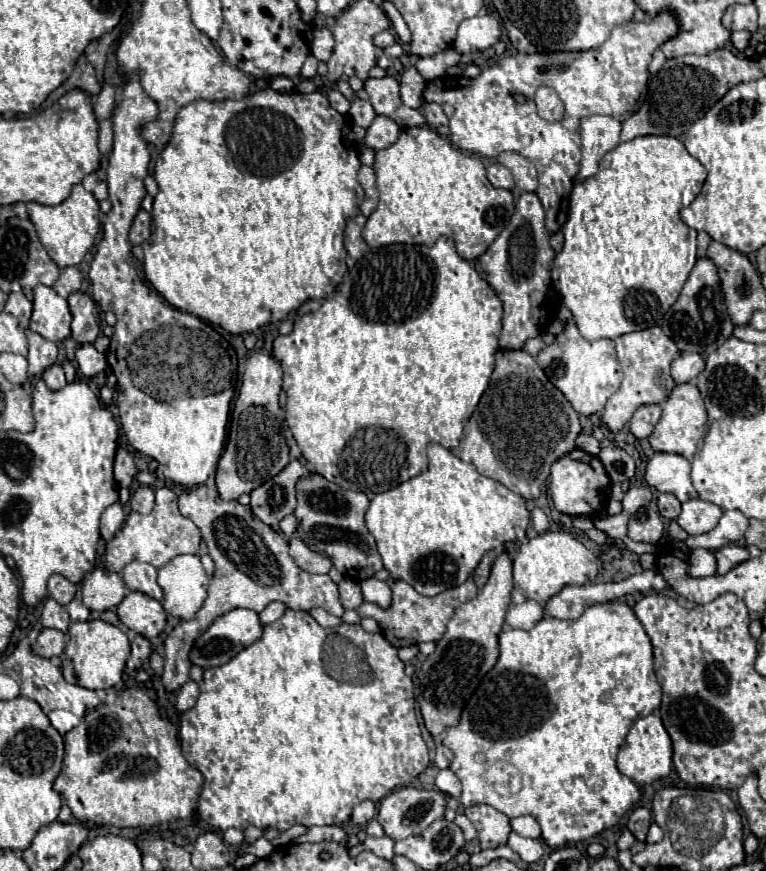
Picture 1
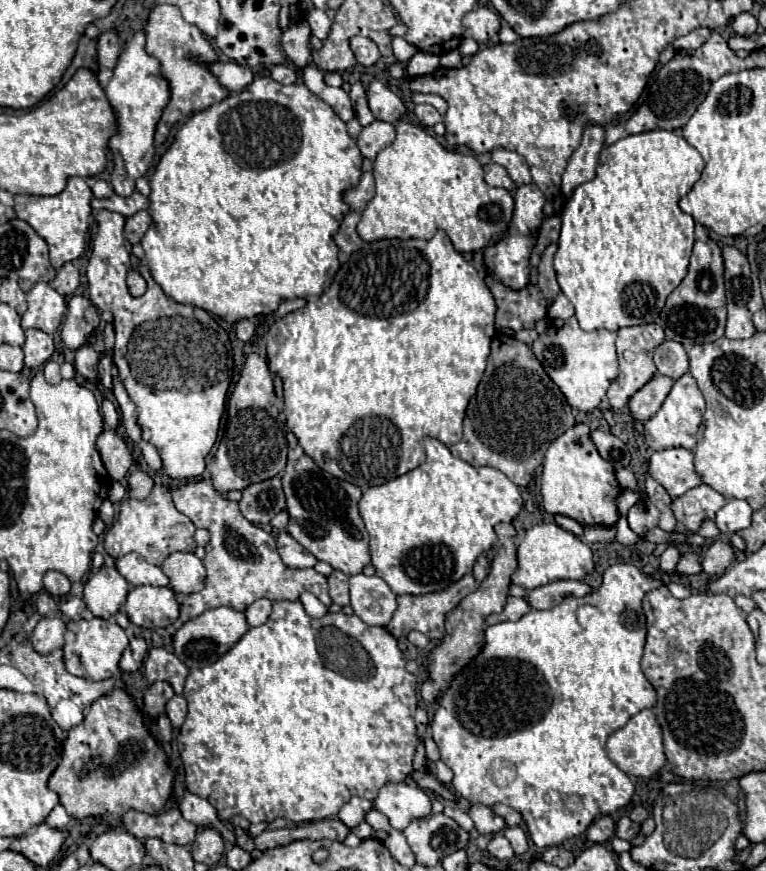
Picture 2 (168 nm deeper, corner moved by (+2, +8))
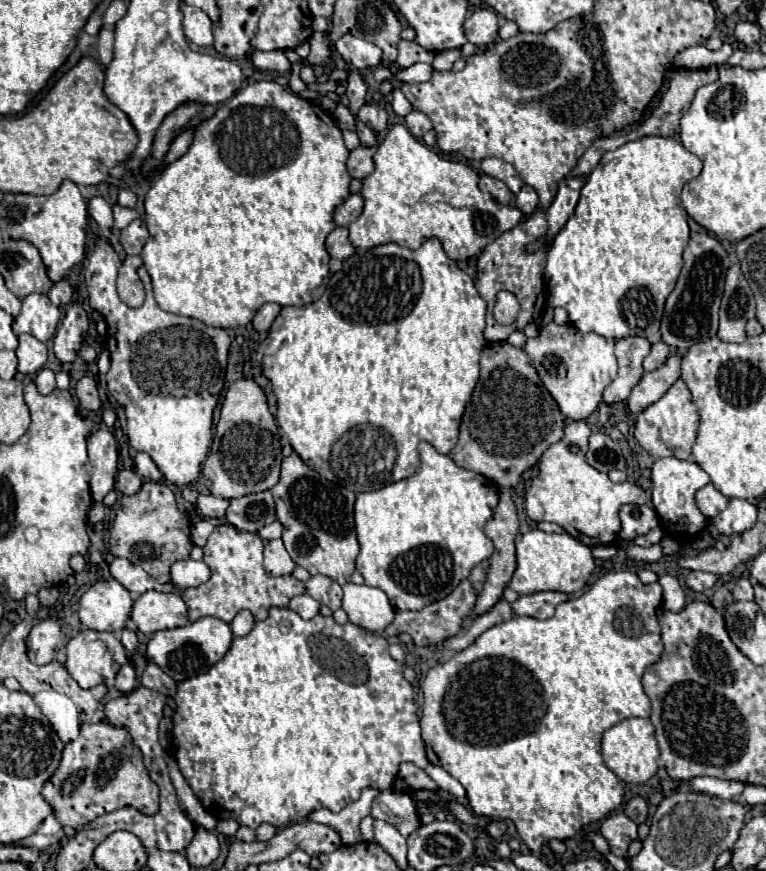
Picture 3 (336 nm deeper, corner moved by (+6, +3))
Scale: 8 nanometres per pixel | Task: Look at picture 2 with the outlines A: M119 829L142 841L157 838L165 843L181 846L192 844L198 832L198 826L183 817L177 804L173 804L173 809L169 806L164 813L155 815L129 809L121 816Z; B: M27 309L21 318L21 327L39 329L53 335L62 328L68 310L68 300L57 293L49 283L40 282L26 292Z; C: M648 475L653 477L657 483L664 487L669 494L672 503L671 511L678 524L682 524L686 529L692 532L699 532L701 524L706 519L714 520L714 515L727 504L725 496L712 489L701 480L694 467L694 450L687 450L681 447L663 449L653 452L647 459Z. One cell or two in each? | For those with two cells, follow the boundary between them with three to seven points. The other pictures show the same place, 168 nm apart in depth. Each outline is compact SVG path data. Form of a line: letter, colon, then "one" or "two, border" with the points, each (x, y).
A: one
B: one
C: two, border (703, 483), (689, 488), (680, 497), (672, 500)

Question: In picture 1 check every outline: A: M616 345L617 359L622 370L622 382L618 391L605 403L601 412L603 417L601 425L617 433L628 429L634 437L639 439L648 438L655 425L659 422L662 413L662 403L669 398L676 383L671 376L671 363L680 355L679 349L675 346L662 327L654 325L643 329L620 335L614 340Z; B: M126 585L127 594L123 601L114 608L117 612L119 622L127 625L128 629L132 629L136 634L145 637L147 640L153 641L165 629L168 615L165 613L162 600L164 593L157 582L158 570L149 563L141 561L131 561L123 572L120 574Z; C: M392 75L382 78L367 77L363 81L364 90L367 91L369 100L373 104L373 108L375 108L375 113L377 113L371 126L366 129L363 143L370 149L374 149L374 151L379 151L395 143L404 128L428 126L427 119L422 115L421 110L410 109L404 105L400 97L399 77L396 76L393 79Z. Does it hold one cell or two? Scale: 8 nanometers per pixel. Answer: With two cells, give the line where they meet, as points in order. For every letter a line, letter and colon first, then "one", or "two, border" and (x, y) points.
A: two, border (661, 406), (658, 403), (642, 405), (630, 417), (627, 428)
B: two, border (127, 592), (134, 590), (144, 592), (161, 602)
C: two, border (377, 115), (384, 114), (389, 116), (401, 129)

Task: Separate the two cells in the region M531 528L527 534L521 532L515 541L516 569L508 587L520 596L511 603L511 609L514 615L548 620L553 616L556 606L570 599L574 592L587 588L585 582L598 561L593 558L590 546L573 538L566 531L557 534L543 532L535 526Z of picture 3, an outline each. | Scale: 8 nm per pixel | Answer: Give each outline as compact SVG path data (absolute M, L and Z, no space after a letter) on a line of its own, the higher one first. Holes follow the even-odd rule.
M535 526L527 534L519 534L516 543L516 569L508 587L517 594L533 594L534 592L556 591L573 594L584 591L588 584L587 578L593 572L595 564L591 547L581 540L573 538L568 532L561 534L543 532Z
M556 591L534 592L520 595L511 603L514 615L529 616L539 620L548 620L553 616L556 606L570 599L570 594Z

